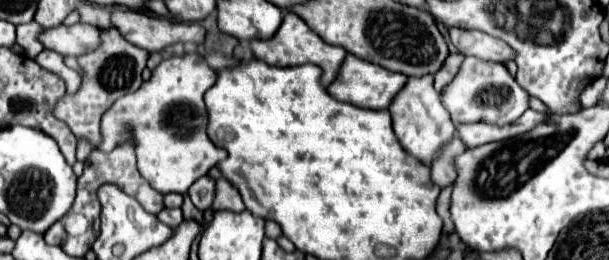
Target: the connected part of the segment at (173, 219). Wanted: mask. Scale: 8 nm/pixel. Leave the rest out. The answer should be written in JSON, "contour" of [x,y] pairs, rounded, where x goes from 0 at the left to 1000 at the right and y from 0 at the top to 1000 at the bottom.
{"contour":[[[271,800],[271,808],[261,815],[258,838],[268,862],[274,862],[278,877],[287,877],[287,869],[294,869],[300,854],[300,815],[297,815],[297,800]]]}

